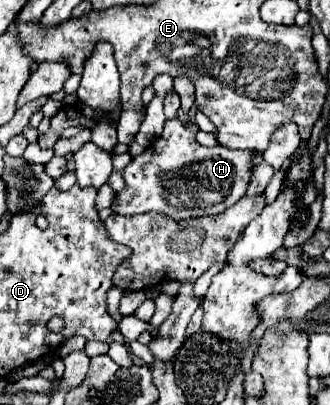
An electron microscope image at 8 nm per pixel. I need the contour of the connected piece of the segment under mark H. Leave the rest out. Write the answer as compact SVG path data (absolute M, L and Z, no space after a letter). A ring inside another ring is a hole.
M166 121L162 135L148 145L148 149L132 159L132 165L126 165L122 171L122 177L126 181L124 191L120 191L112 203L114 213L120 215L136 215L144 211L156 211L162 215L170 215L172 219L188 219L188 217L208 217L208 215L220 215L238 199L246 195L246 189L250 185L252 177L252 163L254 155L260 155L258 151L236 151L226 149L224 145L216 147L202 147L196 141L198 125L194 121L182 123L182 121Z

